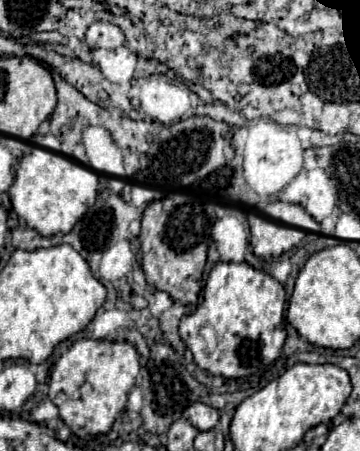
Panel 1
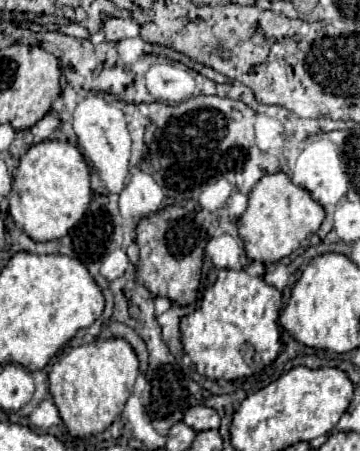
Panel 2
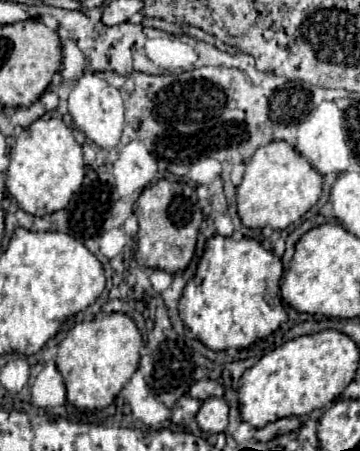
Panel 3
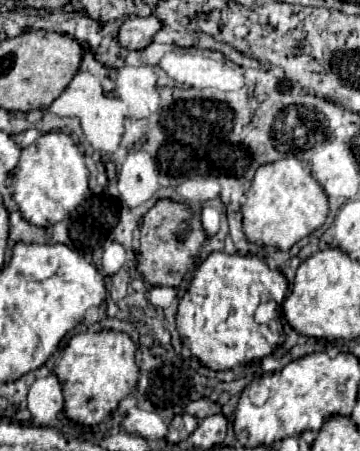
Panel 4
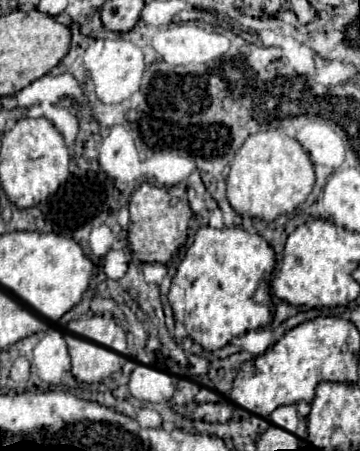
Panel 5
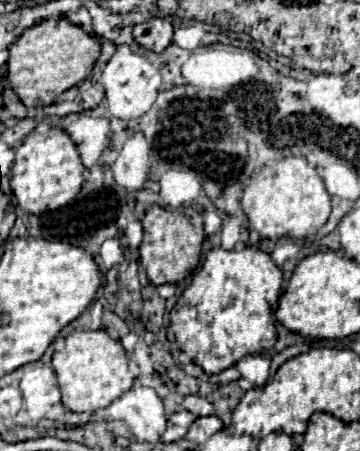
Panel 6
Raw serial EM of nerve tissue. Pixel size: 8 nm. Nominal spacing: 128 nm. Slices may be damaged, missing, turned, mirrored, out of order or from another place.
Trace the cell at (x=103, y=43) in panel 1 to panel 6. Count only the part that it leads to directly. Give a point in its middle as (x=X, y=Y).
(x=157, y=35)

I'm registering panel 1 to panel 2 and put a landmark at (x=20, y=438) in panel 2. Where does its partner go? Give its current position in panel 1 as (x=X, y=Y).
(x=21, y=435)

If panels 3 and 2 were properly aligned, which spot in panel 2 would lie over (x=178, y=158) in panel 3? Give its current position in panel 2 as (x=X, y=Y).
(x=182, y=180)

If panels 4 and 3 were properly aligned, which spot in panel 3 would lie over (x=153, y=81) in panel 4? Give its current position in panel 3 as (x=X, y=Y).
(x=145, y=60)

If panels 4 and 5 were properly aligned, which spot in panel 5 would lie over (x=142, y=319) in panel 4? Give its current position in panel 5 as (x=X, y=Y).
(x=134, y=301)

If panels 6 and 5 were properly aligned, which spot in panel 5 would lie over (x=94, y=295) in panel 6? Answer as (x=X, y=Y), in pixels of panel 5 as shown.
(x=88, y=277)

